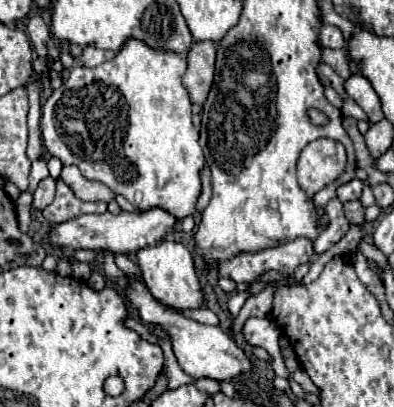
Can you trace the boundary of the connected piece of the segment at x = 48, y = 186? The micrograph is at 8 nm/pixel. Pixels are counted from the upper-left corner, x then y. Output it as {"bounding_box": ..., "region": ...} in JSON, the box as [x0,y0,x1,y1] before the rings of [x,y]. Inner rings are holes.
{"bounding_box":[32,175,56,209],"region":[[[48,175],[46,179],[42,179],[40,183],[38,183],[38,189],[34,191],[34,201],[32,201],[32,205],[36,207],[36,209],[44,209],[46,205],[50,205],[50,201],[54,201],[54,191],[56,191],[56,181]]]}

